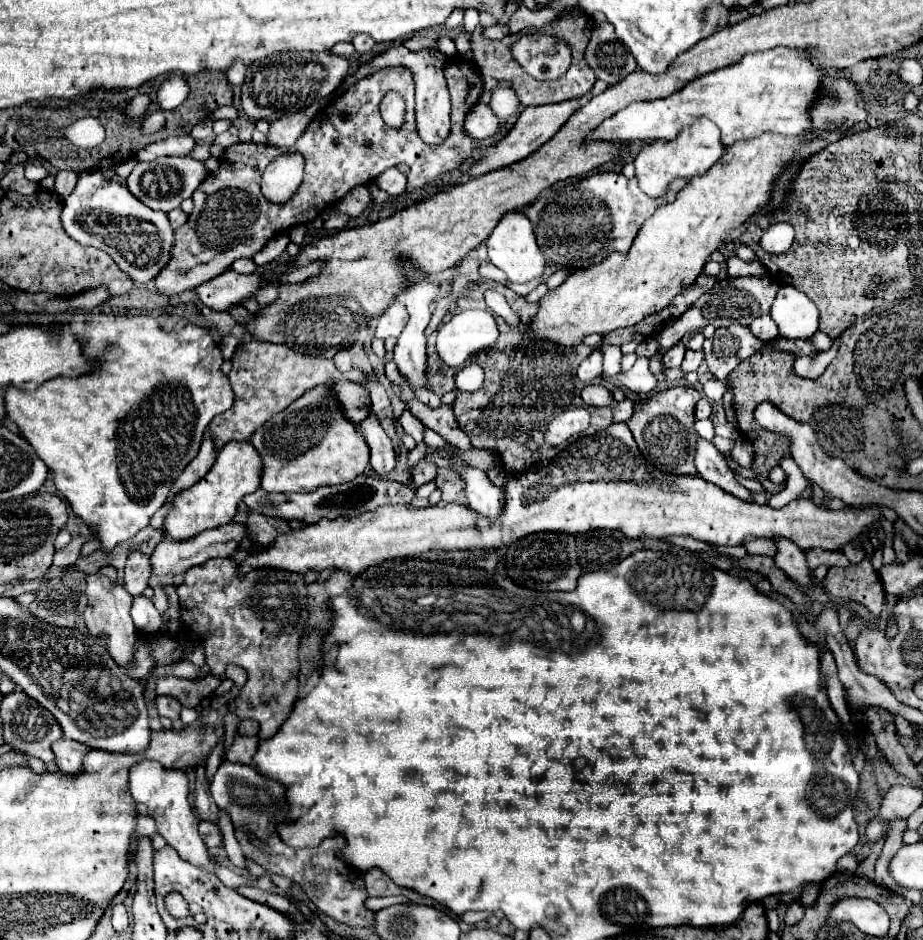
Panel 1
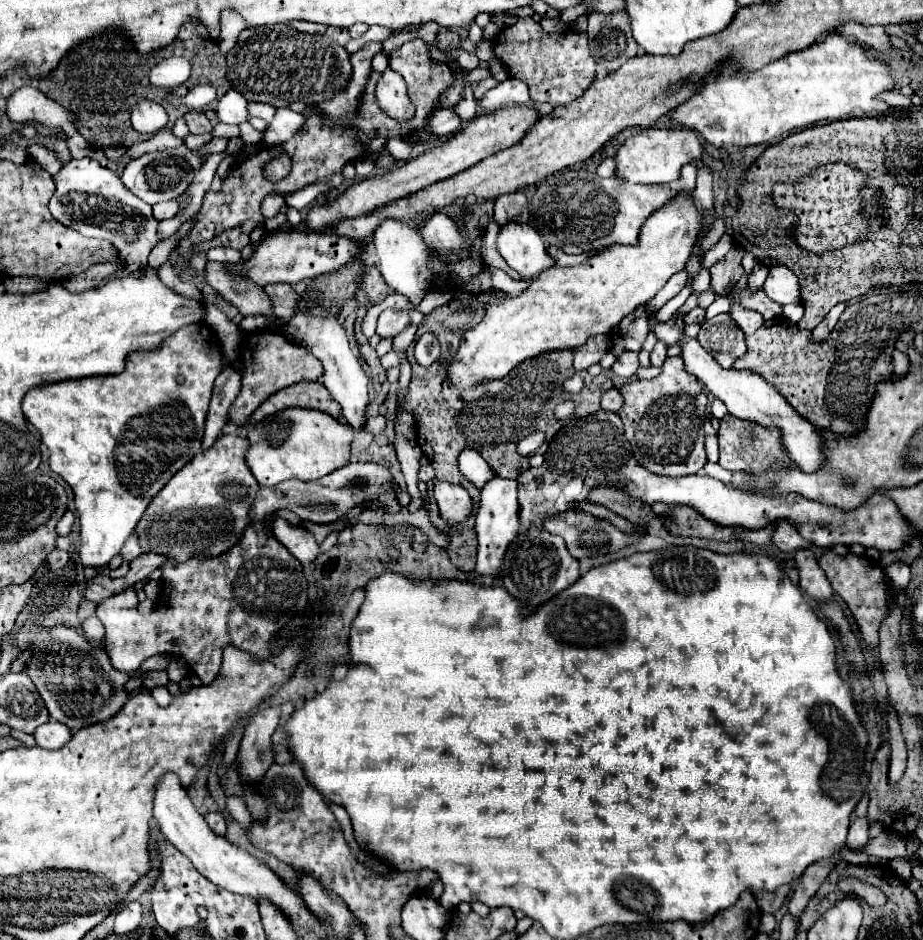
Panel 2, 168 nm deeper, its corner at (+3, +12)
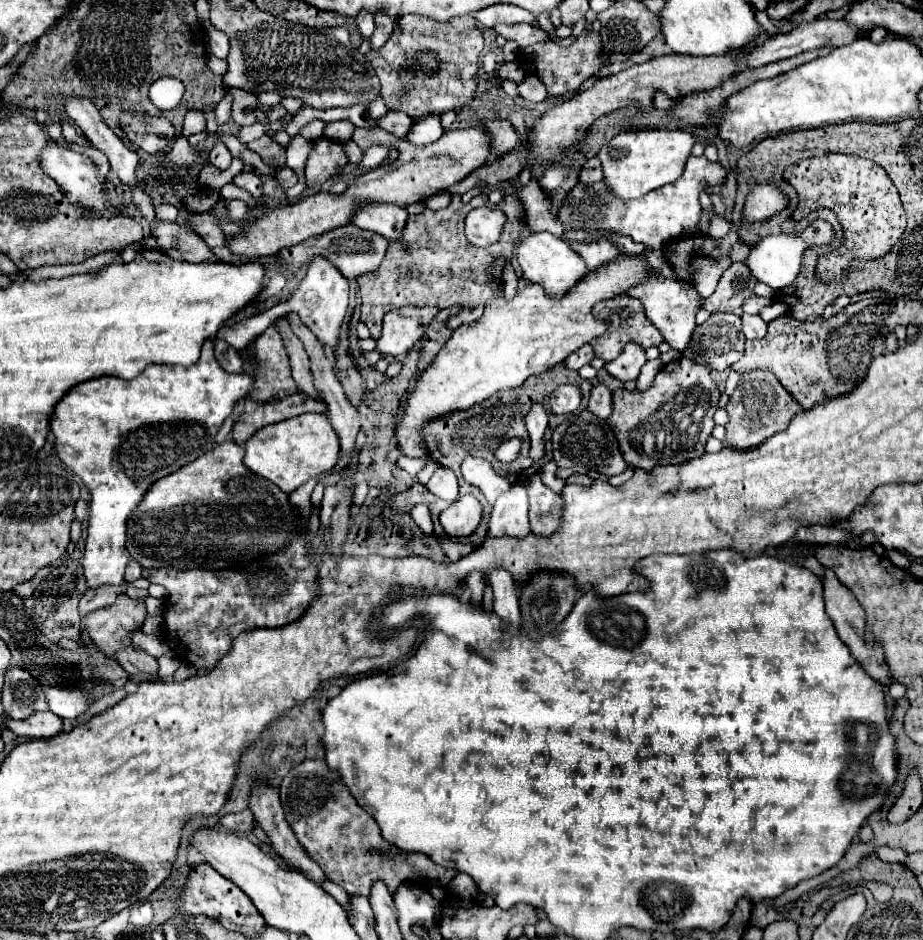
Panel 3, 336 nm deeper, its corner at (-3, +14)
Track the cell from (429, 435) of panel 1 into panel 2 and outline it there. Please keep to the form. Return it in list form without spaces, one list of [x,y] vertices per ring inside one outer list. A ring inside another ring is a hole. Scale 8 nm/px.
[[[464,449],[458,457],[458,467],[460,467],[460,473],[470,481],[474,483],[478,489],[482,489],[482,485],[494,477],[494,471],[490,469],[490,465],[482,459],[482,455],[474,449]]]

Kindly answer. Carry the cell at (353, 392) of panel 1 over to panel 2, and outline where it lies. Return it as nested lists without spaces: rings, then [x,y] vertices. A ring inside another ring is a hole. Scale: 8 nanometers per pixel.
[[[300,381],[300,383],[294,383],[290,387],[280,389],[270,399],[266,399],[266,403],[262,403],[258,407],[258,411],[254,411],[254,415],[250,417],[250,423],[256,423],[258,419],[262,419],[266,415],[272,415],[272,413],[276,413],[280,409],[286,409],[286,407],[320,409],[328,415],[334,415],[336,419],[342,413],[340,403],[336,403],[330,397],[324,383],[320,383],[320,381]]]

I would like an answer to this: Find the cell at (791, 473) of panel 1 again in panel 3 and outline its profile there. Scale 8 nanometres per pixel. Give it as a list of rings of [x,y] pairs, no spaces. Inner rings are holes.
[[[716,313],[696,327],[690,347],[682,355],[698,355],[712,371],[724,371],[742,357],[744,341],[740,317],[734,313]]]

